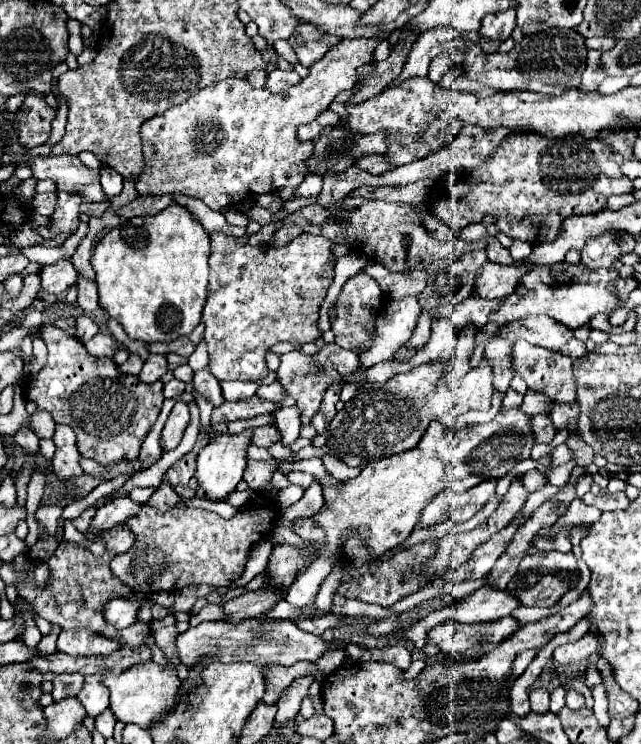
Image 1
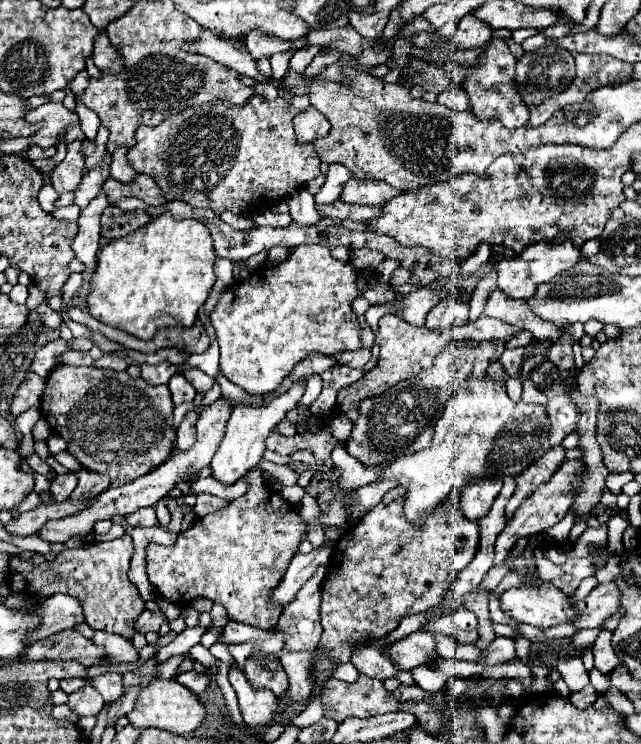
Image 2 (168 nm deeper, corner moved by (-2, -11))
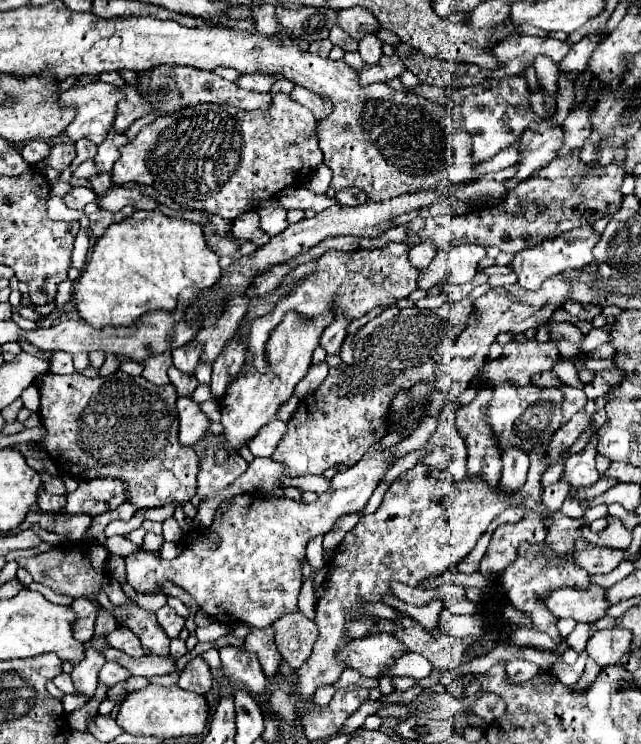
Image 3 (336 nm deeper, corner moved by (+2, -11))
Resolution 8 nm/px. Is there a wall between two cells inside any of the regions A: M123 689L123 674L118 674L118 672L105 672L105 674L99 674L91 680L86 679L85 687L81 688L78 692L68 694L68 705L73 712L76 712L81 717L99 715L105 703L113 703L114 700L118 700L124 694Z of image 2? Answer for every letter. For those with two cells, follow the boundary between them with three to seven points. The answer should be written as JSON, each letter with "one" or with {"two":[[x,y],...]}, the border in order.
{"A":{"two":[[90,680],[91,685],[105,702]]}}

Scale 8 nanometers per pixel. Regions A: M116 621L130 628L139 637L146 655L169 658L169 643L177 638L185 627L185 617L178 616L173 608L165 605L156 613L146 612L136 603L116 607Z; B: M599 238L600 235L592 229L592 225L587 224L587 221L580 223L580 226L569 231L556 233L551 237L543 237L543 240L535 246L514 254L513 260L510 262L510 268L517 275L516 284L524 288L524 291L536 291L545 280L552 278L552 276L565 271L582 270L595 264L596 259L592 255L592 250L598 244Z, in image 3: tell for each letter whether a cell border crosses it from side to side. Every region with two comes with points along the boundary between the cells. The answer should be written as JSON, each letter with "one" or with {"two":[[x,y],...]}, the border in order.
{"A":{"two":[[156,613],[155,621],[170,639]]},"B":"one"}

